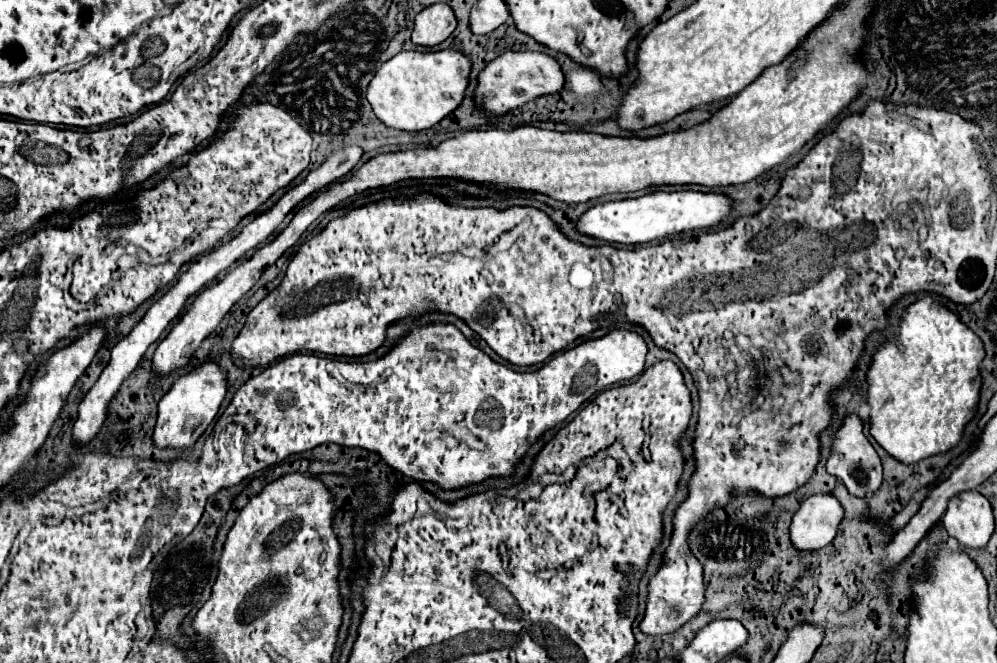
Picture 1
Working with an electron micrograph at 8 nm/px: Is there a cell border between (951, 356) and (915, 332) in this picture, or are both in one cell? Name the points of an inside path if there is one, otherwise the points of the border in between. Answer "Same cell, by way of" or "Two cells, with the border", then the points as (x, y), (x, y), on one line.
Same cell, by way of (935, 339)

